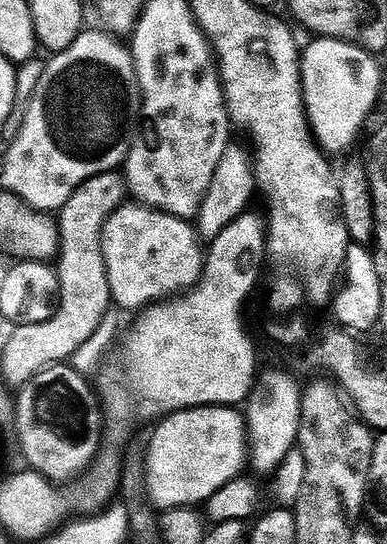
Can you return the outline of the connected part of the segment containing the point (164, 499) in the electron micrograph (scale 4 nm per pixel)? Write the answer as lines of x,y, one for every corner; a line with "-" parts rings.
190,407
187,411
176,411
166,416
159,425
147,449
147,464
141,467
145,499
152,508
163,513
174,507
198,508
206,504
222,486
244,474
249,462
247,421
242,410
235,407

